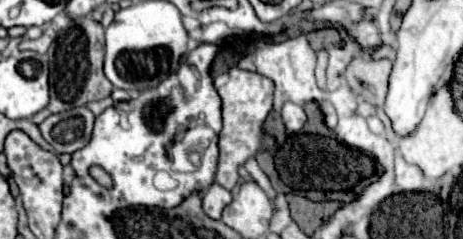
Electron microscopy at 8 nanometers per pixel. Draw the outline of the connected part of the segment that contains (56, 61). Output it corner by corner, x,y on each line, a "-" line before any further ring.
77,17
69,23
69,29
61,33
53,45
49,47
49,83
51,83
51,101
49,105
33,115
33,123
39,125
53,113
61,113
71,107
87,105
89,101
105,99
111,95
113,85
103,73
103,53
105,53
105,39
103,39
103,25
93,17

